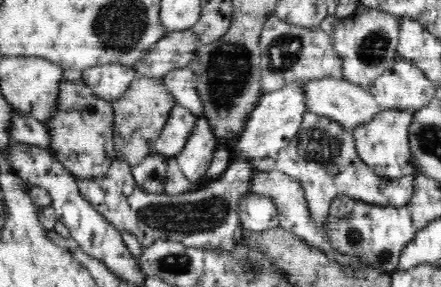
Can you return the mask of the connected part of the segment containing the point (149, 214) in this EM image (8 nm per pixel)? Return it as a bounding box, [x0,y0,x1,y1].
[77,156,256,253]

